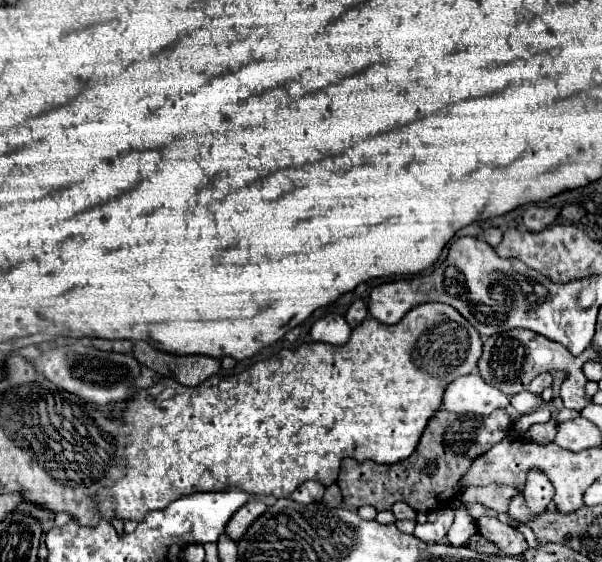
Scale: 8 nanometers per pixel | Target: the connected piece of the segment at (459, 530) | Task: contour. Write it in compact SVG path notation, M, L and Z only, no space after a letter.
M468 513L466 515L456 515L446 539L448 539L450 545L464 545L476 531L478 531L476 521Z

